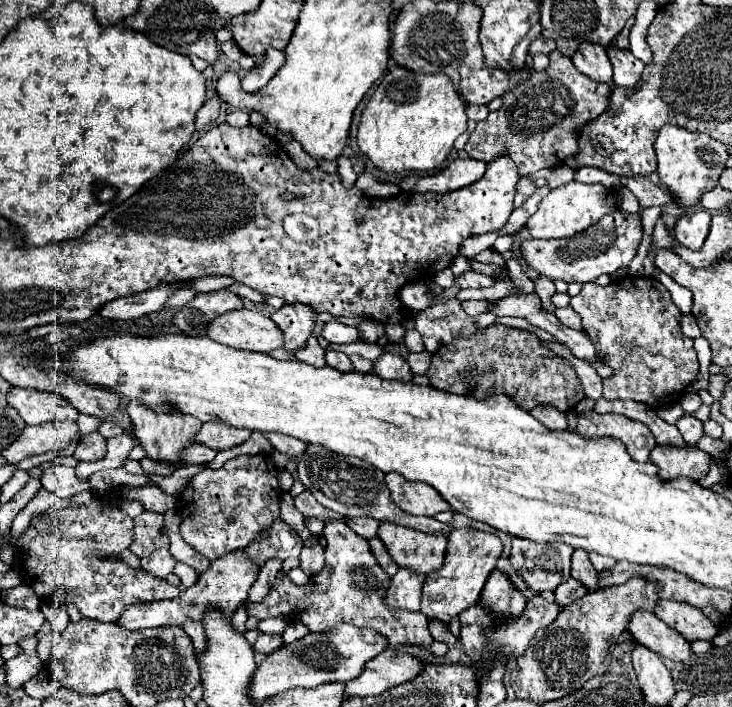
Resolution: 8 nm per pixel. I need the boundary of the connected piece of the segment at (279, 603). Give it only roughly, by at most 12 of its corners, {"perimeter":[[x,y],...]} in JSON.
{"perimeter":[[325,523],[325,567],[297,587],[277,575],[257,619],[295,617],[431,647],[423,613],[383,603],[389,577],[369,541]]}

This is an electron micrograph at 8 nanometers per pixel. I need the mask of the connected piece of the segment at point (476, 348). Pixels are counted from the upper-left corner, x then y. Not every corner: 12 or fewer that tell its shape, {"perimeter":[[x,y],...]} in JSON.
{"perimeter":[[493,323],[441,347],[431,387],[573,409],[575,369]]}

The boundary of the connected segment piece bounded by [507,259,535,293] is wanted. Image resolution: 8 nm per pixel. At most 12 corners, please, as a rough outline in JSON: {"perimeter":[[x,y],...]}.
{"perimeter":[[515,259],[507,261],[509,277],[519,293],[533,293],[533,281]]}

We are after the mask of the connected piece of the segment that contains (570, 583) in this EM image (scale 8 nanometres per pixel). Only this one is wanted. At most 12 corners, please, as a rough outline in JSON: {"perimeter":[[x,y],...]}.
{"perimeter":[[567,579],[555,589],[555,603],[567,607],[581,599],[587,589]]}

